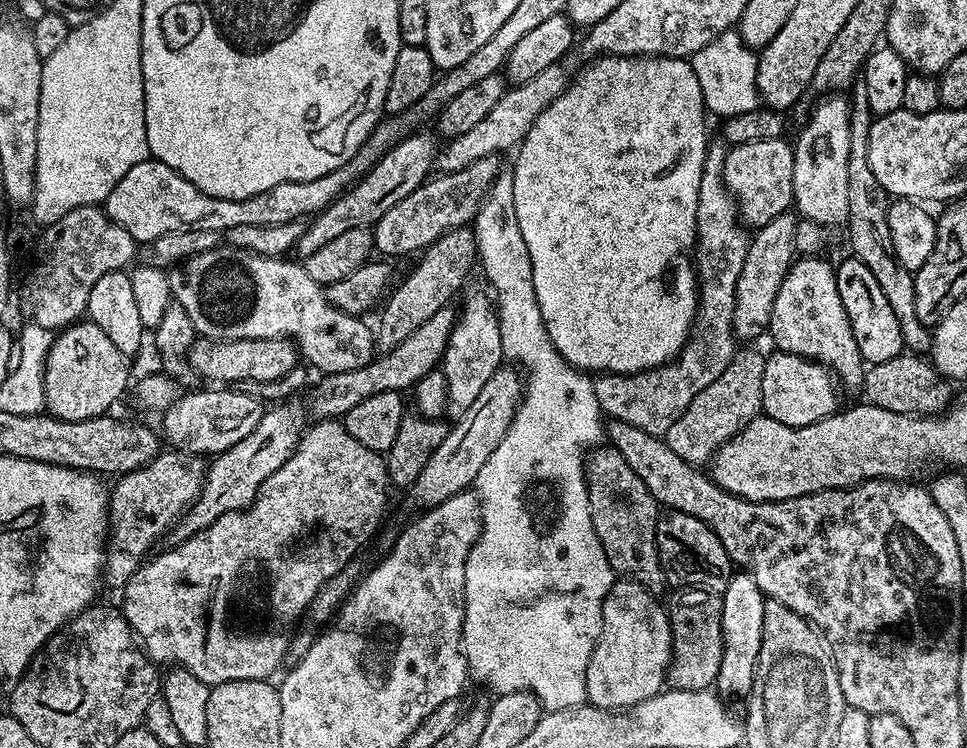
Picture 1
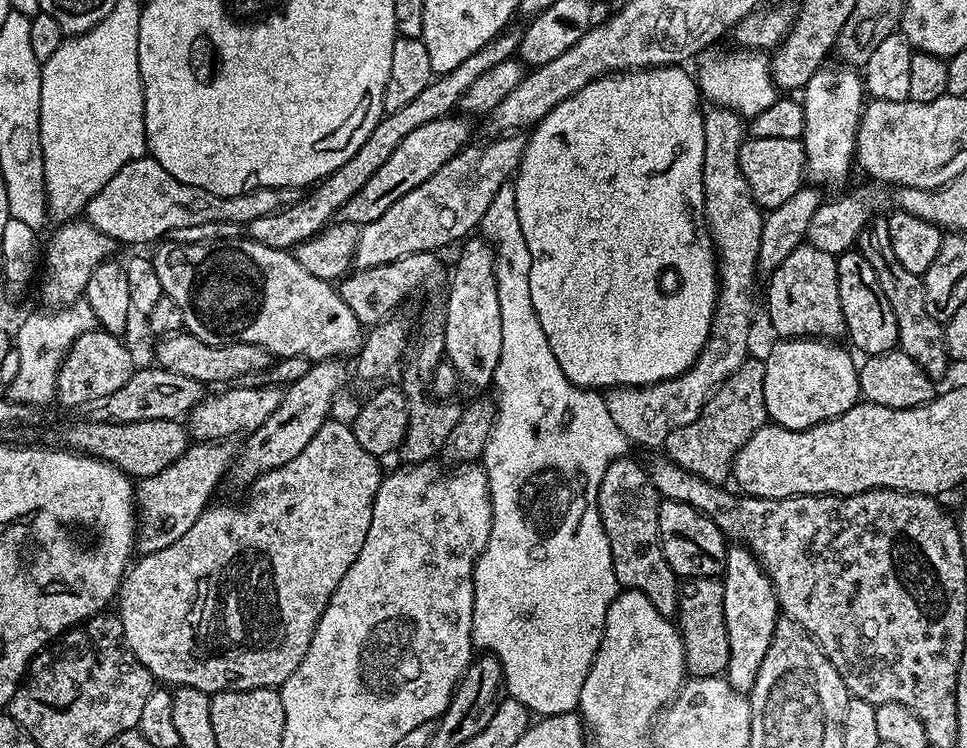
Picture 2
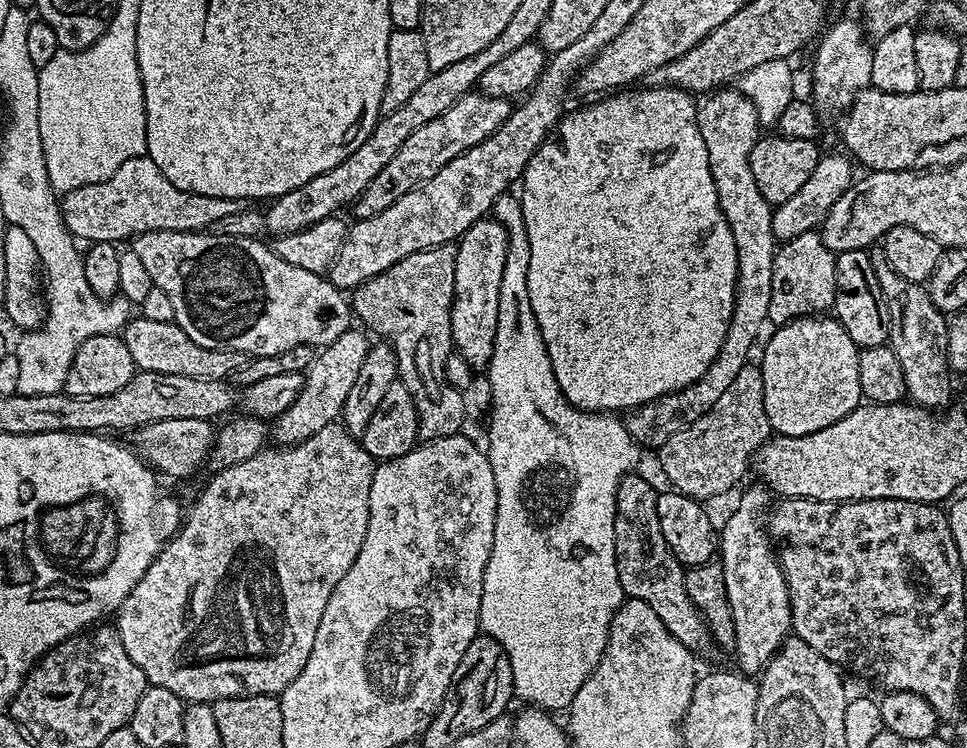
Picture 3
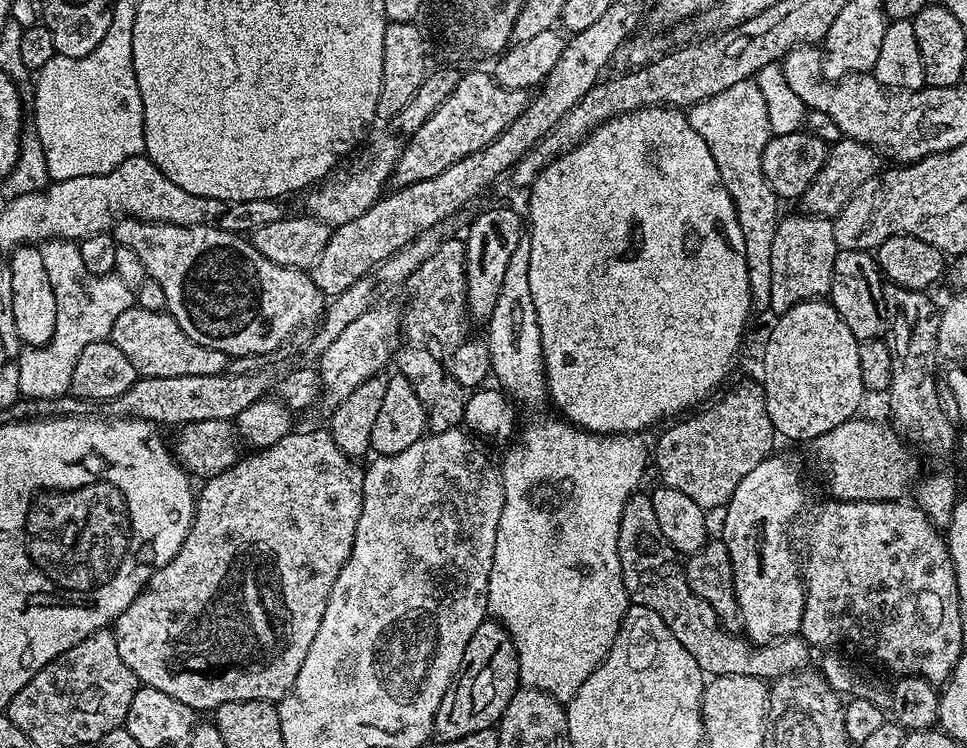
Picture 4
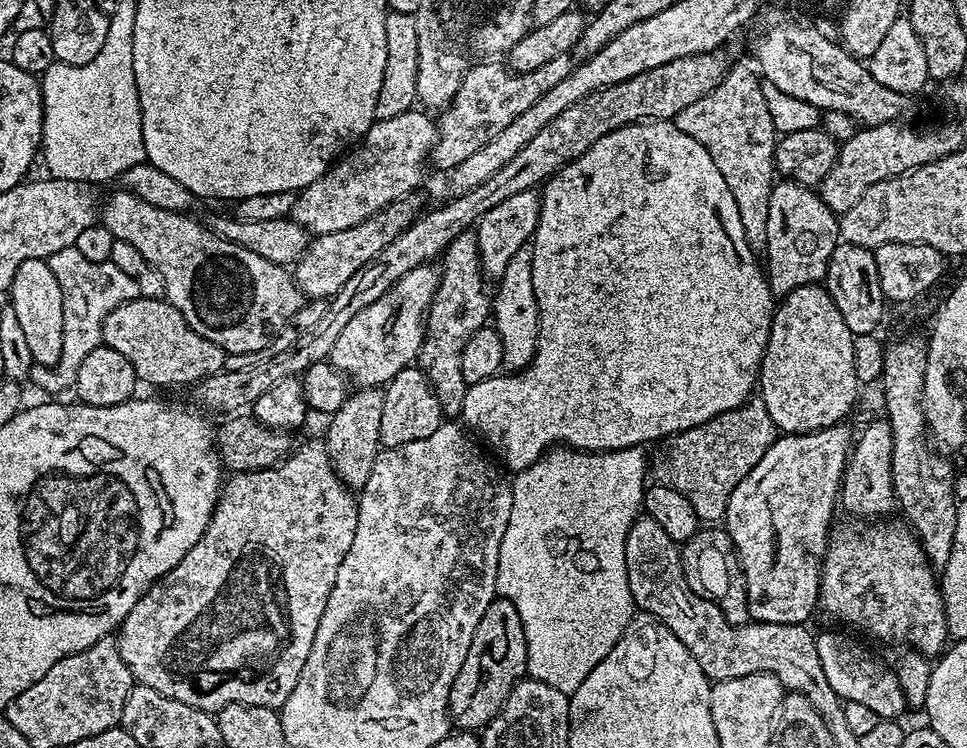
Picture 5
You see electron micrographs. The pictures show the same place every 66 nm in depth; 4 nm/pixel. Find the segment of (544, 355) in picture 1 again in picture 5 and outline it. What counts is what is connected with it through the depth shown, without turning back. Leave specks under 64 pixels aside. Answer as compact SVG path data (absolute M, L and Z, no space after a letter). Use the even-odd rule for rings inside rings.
M531 243L524 244L522 250L518 250L518 254L510 258L510 263L506 265L506 270L494 288L490 316L494 321L496 333L502 338L502 358L504 368L508 370L527 368L536 353L540 315L538 314L538 302L534 298L533 262L534 254ZM557 446L528 468L511 477L510 522L498 550L496 591L509 600L522 618L528 651L527 675L573 693L586 682L586 674L614 650L622 630L631 622L634 605L626 578L626 534L641 515L644 502L645 449L623 448L613 452L581 452Z

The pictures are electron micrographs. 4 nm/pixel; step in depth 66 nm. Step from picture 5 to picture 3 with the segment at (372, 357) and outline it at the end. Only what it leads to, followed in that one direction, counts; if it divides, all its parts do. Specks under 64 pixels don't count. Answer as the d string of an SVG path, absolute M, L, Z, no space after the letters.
M349 330L325 348L319 349L312 359L312 365L304 373L304 385L298 398L271 425L271 439L277 440L275 443L280 446L301 444L303 440L310 438L310 434L318 434L322 426L337 423L344 411L346 394L350 394L350 389L358 379L358 370L362 370L362 362L369 347L370 340L362 333Z

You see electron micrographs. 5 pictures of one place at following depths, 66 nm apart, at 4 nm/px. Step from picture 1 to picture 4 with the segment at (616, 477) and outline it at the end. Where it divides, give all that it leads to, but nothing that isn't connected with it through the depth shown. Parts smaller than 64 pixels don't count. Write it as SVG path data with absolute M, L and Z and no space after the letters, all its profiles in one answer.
M637 490L633 492L632 497L626 502L622 510L622 518L618 526L618 562L622 566L622 582L628 591L628 598L631 603L646 606L646 610L654 610L670 626L670 634L686 646L690 658L698 662L698 666L709 677L714 676L757 676L758 679L765 682L771 682L781 676L788 676L792 672L799 672L807 669L808 652L810 646L806 643L803 636L797 634L794 636L782 636L778 640L772 640L768 644L753 645L752 641L743 635L728 632L724 629L724 623L714 614L714 606L710 602L702 602L694 590L690 590L690 582L684 573L684 564L681 557L666 542L666 534L662 534L662 529L658 527L658 517L654 514L651 495Z

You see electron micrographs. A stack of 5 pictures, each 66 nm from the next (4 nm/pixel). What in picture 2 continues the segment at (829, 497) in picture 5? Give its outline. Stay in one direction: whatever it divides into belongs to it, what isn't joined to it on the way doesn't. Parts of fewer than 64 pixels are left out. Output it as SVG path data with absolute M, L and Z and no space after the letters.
M732 546L728 549L726 566L722 577L724 581L724 609L726 610L726 634L730 634L730 662L726 679L735 692L751 693L758 678L758 666L762 666L762 658L766 658L766 650L770 650L770 638L774 634L776 621L781 619L780 604L776 600L776 591L772 579L765 574L756 557L743 546Z

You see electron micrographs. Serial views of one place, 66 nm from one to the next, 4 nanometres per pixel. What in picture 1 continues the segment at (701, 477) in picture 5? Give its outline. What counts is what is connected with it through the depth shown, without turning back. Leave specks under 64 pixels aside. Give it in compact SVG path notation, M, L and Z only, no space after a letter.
M737 351L736 356L722 370L719 378L714 378L690 406L670 426L666 433L666 439L670 450L678 454L678 458L685 460L687 464L704 466L715 457L721 446L730 438L734 438L753 418L762 412L762 370L764 369L765 353Z

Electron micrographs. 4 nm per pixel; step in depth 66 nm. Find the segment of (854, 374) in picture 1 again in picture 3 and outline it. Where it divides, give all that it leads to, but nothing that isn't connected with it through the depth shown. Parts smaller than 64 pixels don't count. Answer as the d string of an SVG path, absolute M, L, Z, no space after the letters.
M819 231L798 234L798 238L783 241L774 258L774 278L770 282L768 320L773 325L789 324L799 316L824 314L836 303L836 257L823 244Z

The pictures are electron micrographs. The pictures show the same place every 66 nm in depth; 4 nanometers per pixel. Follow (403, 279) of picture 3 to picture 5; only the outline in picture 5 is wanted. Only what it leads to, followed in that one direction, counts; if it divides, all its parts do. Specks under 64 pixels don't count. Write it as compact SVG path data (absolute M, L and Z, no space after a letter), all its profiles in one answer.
M475 231L458 234L458 238L448 244L438 264L438 275L440 284L428 308L418 367L426 374L445 417L456 418L460 416L468 389L468 384L462 378L460 355L462 350L466 350L466 342L470 342L476 331L489 323L492 311L493 297L490 288L487 288L489 285L484 272L480 269Z

